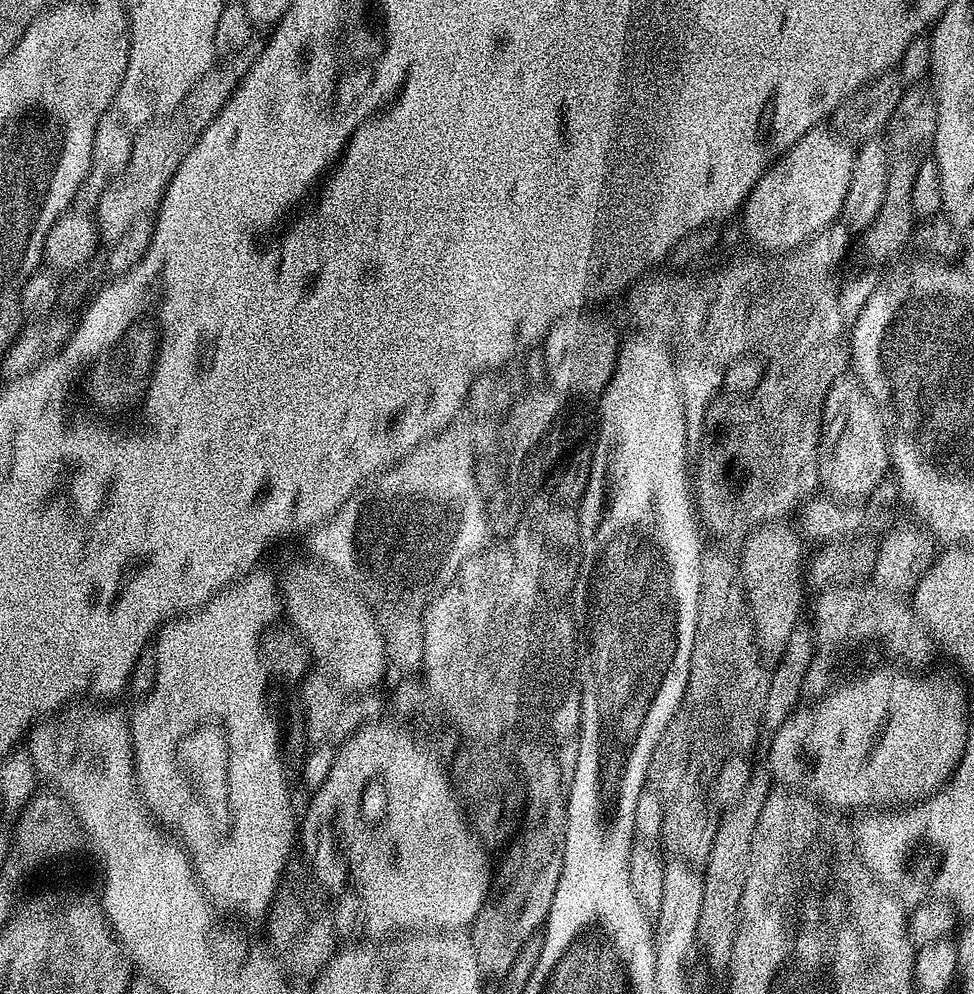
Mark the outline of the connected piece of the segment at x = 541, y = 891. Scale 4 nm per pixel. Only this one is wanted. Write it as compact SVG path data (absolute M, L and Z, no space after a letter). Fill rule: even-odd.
M524 740L516 748L514 767L520 773L526 797L524 820L526 823L519 829L518 835L511 841L508 853L504 856L500 868L495 869L492 887L488 900L470 925L470 939L474 946L474 956L478 958L480 971L488 978L499 978L510 970L518 950L526 946L531 936L543 929L550 910L550 902L554 902L554 890L558 890L558 882L562 874L564 861L564 828L568 825L568 801L566 799L566 781L560 773L556 761L556 752L536 740Z

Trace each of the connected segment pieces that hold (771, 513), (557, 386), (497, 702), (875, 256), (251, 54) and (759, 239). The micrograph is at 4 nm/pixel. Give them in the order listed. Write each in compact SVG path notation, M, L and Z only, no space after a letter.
M833 342L831 344L819 344L810 350L801 360L791 365L781 376L765 375L765 378L758 387L752 391L749 396L743 398L733 398L731 395L724 394L712 401L712 405L706 410L704 415L704 430L698 441L700 447L700 469L694 472L694 507L698 513L698 519L705 529L708 528L716 536L737 536L743 538L752 532L758 526L766 522L782 520L792 515L803 505L804 501L809 499L821 487L820 482L820 431L824 421L824 407L826 406L826 394L830 386L840 376L845 375L850 368L850 352L847 347L843 348L843 343Z
M577 310L569 316L558 318L554 326L545 334L542 351L546 360L546 370L551 387L555 391L571 394L576 398L595 397L603 393L614 374L618 339L616 332L592 310Z
M492 547L471 556L449 584L427 601L428 609L422 612L426 634L422 679L453 724L473 741L495 741L495 736L511 728L537 728L559 738L571 737L580 726L578 637L573 617L548 601L549 593L520 565L515 552Z
M916 82L905 87L894 115L886 129L888 145L888 185L886 198L882 202L882 210L878 210L878 218L866 229L863 229L864 252L872 260L888 260L903 250L914 236L914 225L917 216L910 206L910 197L914 191L914 177L918 174L918 166L926 162L936 147L936 123L938 122L938 102L936 93L927 83Z
M253 38L242 50L238 50L232 56L225 56L219 62L213 64L198 82L182 98L179 106L173 110L169 116L162 116L159 120L153 120L151 124L141 127L135 133L132 142L132 153L130 162L126 162L126 170L118 174L110 186L102 194L98 206L94 209L94 219L98 225L101 241L105 245L111 246L126 234L126 230L134 222L151 217L159 209L160 199L164 196L164 191L168 189L168 183L174 178L178 166L182 166L182 158L194 150L198 138L218 118L222 106L234 94L234 90L246 78L250 66L262 54L265 41L260 38Z
M811 128L785 156L766 169L750 190L742 209L747 239L752 239L760 247L757 249L765 253L788 254L830 227L843 213L853 159L853 145L835 128Z

